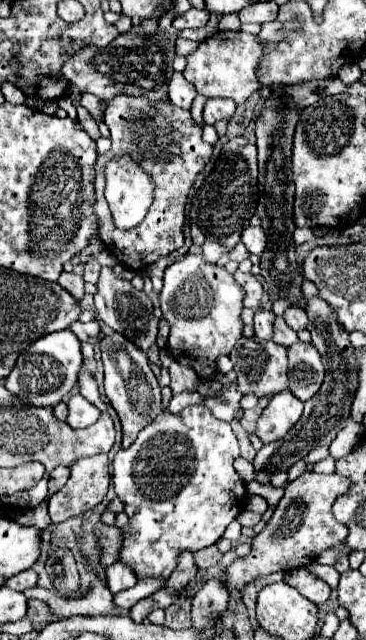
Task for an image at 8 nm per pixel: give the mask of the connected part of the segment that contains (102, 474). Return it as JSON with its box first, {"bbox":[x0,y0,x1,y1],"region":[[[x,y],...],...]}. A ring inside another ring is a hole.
{"bbox":[52,454,110,522],"region":[[[96,454],[78,460],[70,468],[70,478],[66,486],[52,496],[52,522],[64,522],[92,510],[108,492],[110,466],[106,454]]]}

